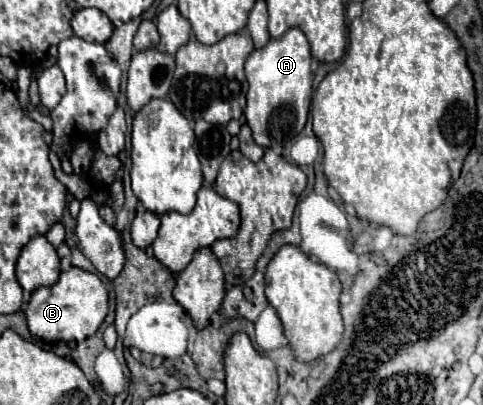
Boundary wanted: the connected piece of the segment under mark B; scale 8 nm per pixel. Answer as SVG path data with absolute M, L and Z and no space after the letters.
M70 268L60 274L54 286L38 288L26 306L26 320L32 338L44 342L82 342L90 338L108 312L108 292L96 274L80 268Z

